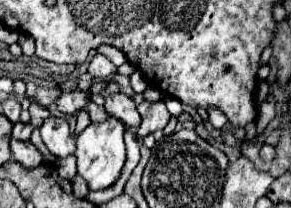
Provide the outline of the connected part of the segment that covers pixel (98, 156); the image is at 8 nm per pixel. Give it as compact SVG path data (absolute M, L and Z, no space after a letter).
M107 118L101 124L89 124L77 136L77 172L87 180L89 190L105 190L113 186L123 170L125 164L125 144L123 144L123 124L115 118Z

